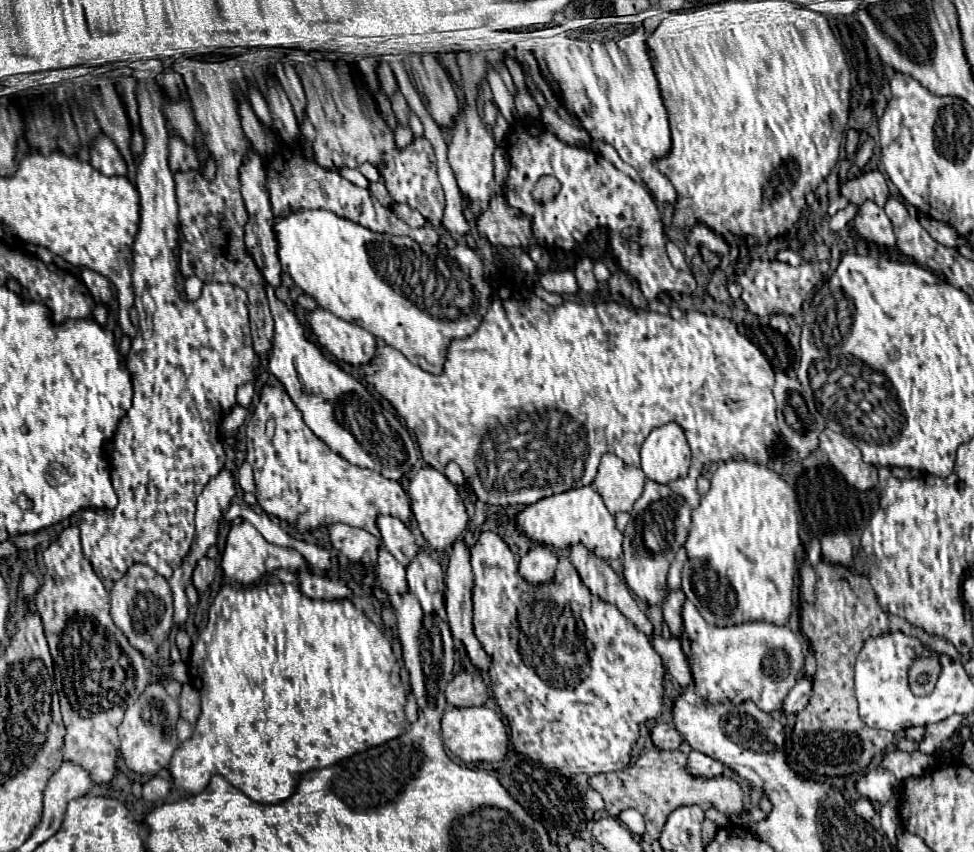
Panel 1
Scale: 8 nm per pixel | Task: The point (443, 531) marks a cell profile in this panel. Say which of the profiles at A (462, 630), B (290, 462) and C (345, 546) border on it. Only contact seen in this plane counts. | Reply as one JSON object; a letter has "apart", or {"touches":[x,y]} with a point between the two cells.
{"A":{"touches":[453,544]},"B":{"touches":[409,500]},"C":"apart"}

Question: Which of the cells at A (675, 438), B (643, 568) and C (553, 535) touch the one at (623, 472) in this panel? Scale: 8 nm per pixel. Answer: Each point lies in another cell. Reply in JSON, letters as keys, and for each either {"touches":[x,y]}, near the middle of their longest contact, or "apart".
{"A":{"touches":[643,473]},"B":{"touches":[639,496]},"C":{"touches":[602,500]}}

